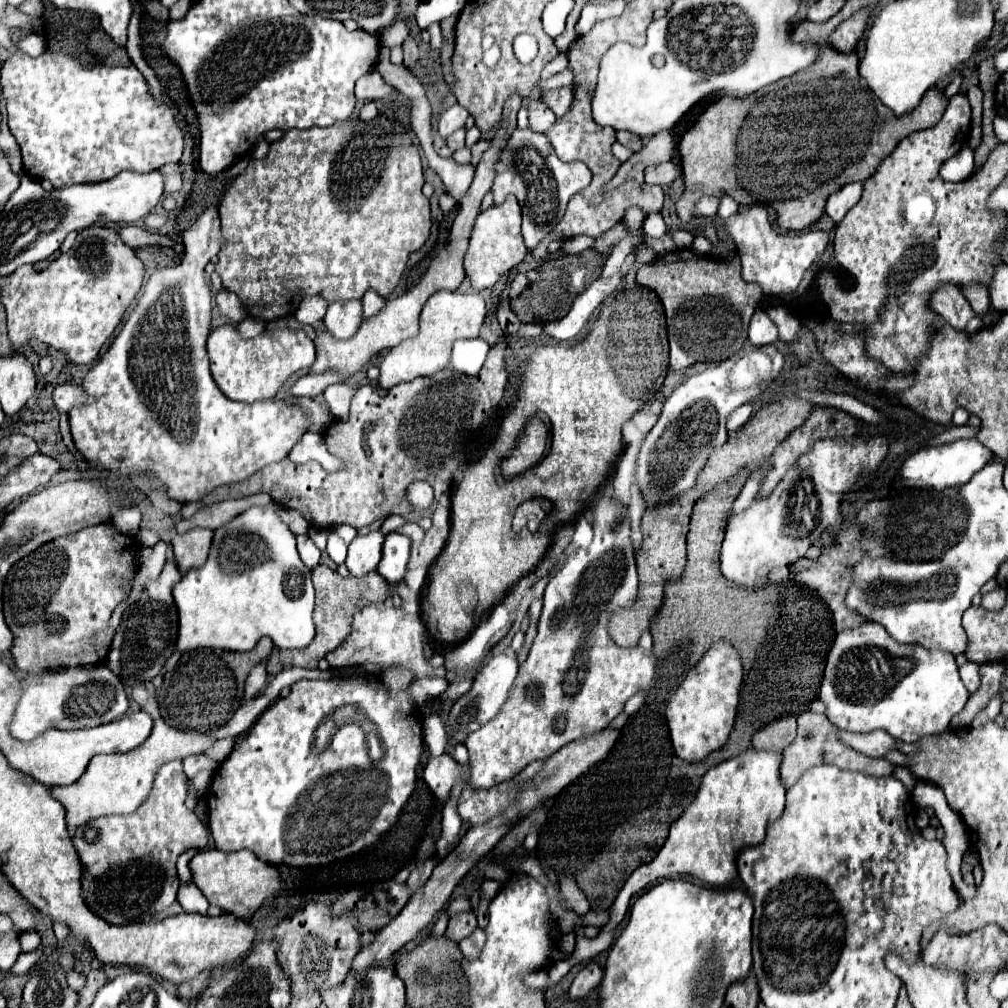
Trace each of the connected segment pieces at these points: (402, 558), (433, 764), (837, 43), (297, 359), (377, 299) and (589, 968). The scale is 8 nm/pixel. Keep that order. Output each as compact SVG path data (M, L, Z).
M388 533L384 539L382 561L378 565L378 573L390 585L398 585L400 581L404 581L408 555L410 555L410 539L398 533Z
M446 753L442 757L432 757L424 767L424 781L434 791L434 795L442 801L448 801L450 789L454 787L456 779L460 777L462 769L460 765L448 757Z
M860 9L858 13L854 13L850 19L842 21L832 33L830 33L830 47L840 51L840 53L850 53L858 39L862 37L866 25L868 25L868 19L870 19L870 11L868 9Z
M226 323L208 335L210 371L218 389L234 401L254 403L272 399L280 385L296 371L314 363L314 343L302 329L270 329L254 339L244 339L236 325Z
M370 291L370 293L366 293L362 297L362 305L364 305L364 317L372 317L372 315L376 315L386 305L386 299L380 297L378 293Z
M588 963L572 981L568 997L570 999L584 999L592 989L596 989L602 981L602 969L596 963Z

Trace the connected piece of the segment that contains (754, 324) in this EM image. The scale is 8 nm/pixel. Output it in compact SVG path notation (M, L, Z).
M762 309L754 311L752 321L750 321L750 329L748 329L748 339L758 347L778 341L778 329L772 323L772 319L766 315L766 311L762 311Z

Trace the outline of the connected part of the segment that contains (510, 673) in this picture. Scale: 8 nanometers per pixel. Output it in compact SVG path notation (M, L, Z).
M498 653L494 655L476 675L474 685L468 693L464 693L460 699L454 701L450 715L448 715L448 723L450 723L450 733L452 737L456 737L460 743L464 743L464 739L476 731L478 727L482 727L484 723L488 723L504 705L506 697L508 697L508 689L514 683L518 673L518 657L516 653Z

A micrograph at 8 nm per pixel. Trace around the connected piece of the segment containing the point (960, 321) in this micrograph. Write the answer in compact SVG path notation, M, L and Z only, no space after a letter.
M946 283L930 293L930 307L938 315L942 315L954 329L966 329L966 323L974 317L968 301L952 283Z

